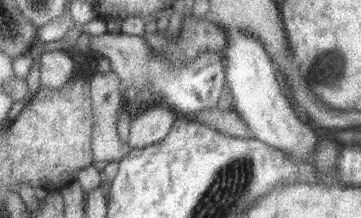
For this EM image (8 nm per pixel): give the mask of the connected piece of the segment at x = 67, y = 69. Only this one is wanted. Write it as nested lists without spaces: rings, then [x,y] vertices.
[[[64,49],[47,51],[41,63],[41,82],[49,88],[63,88],[69,80],[76,78],[77,61]]]

